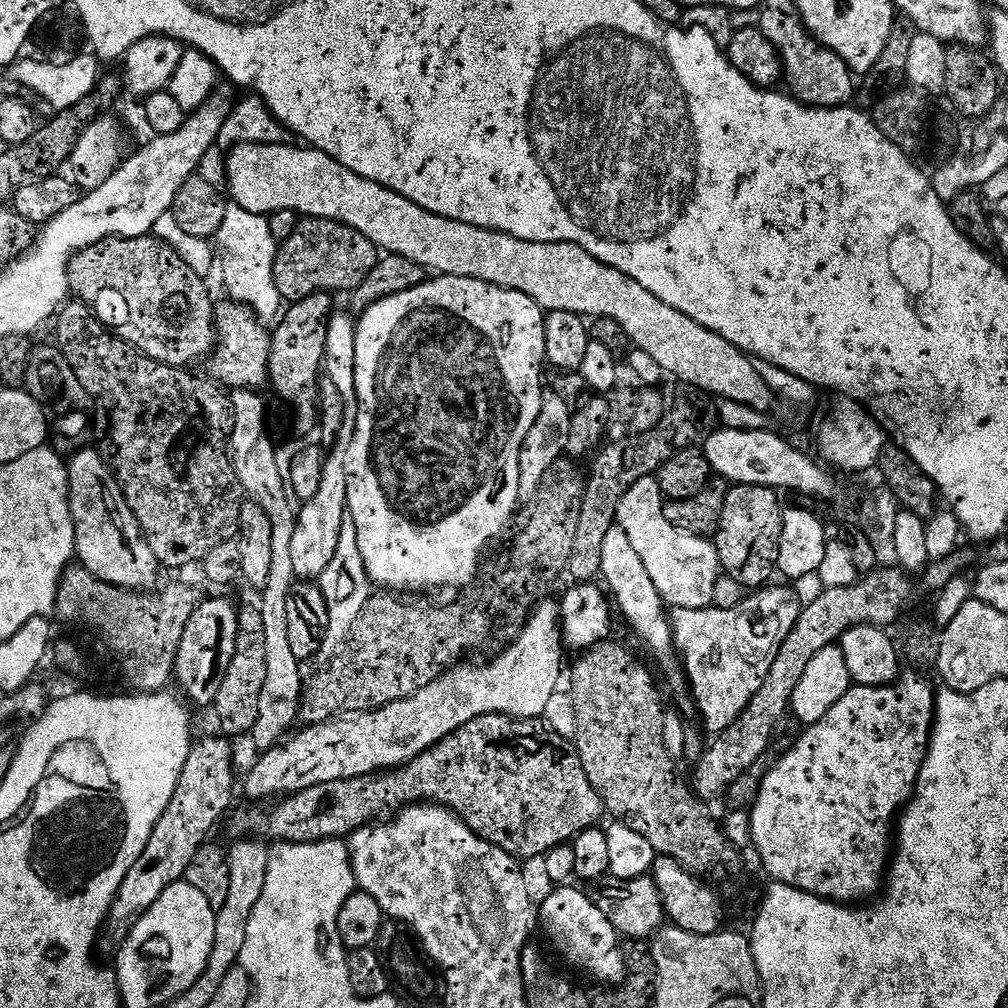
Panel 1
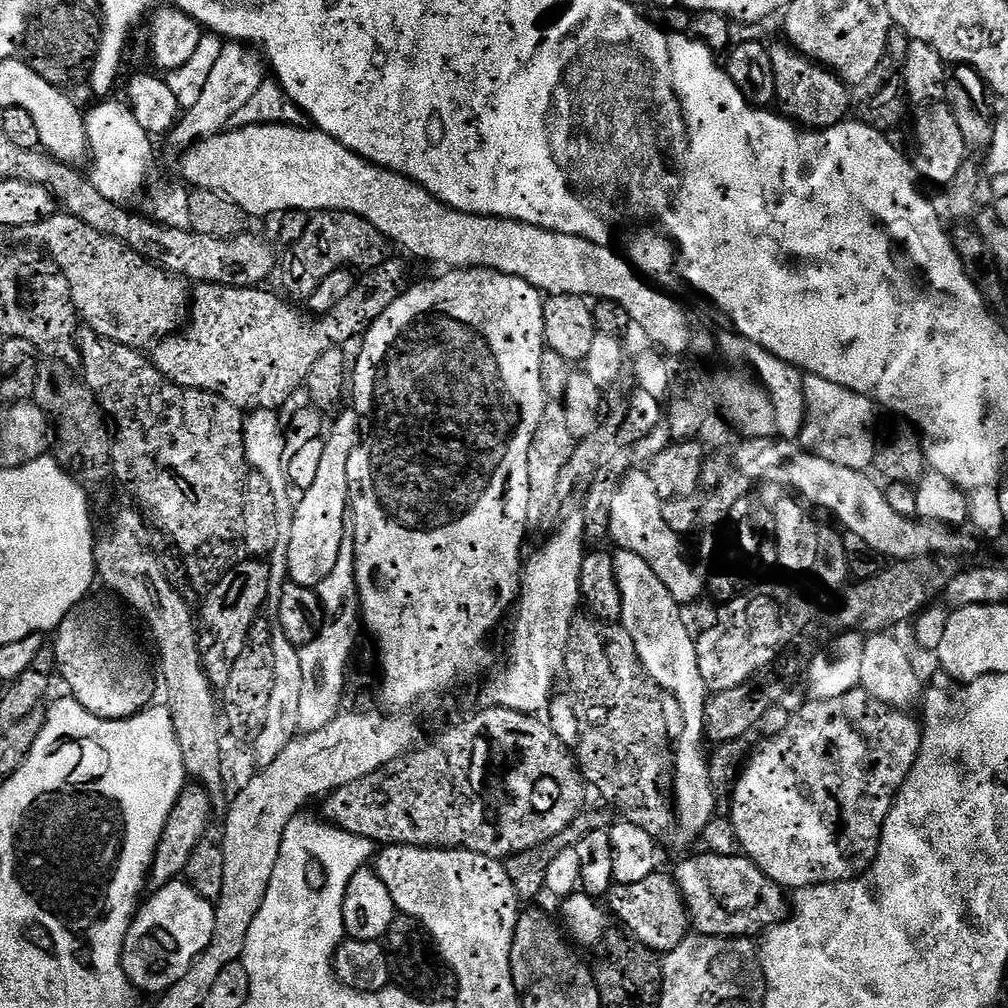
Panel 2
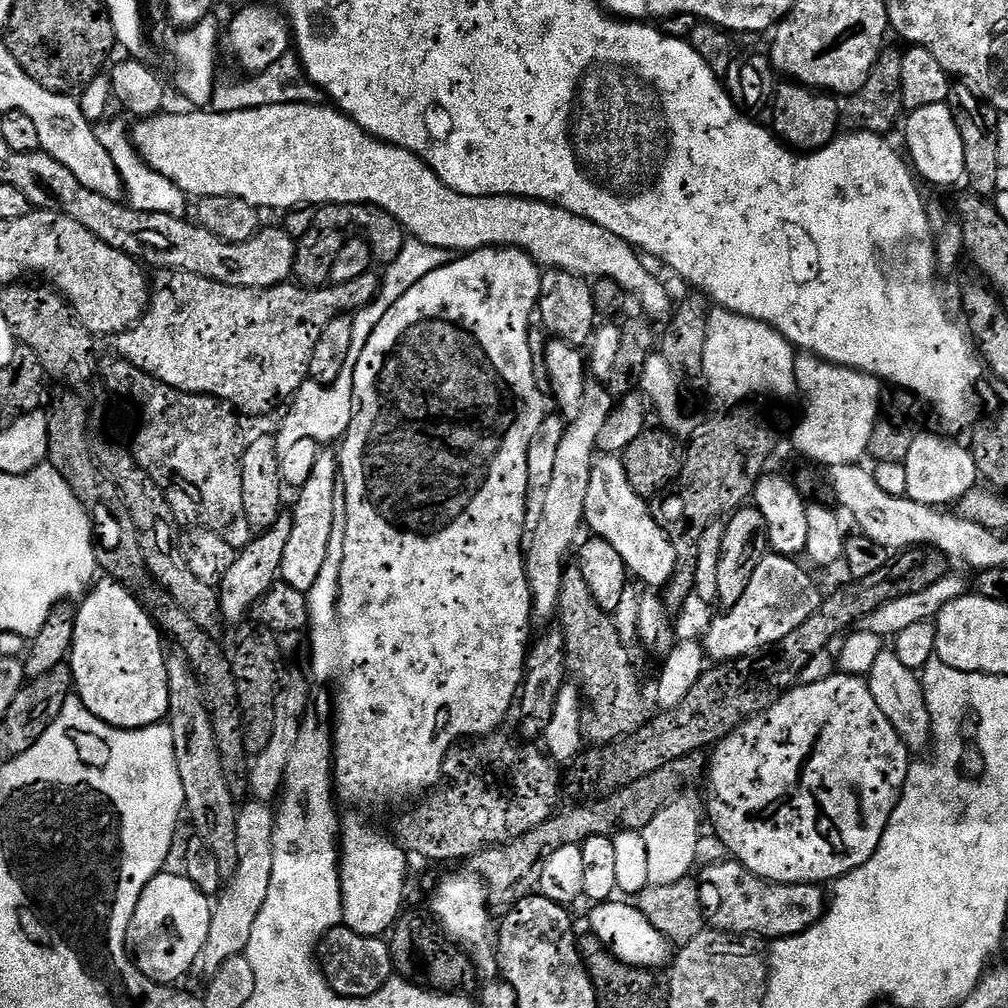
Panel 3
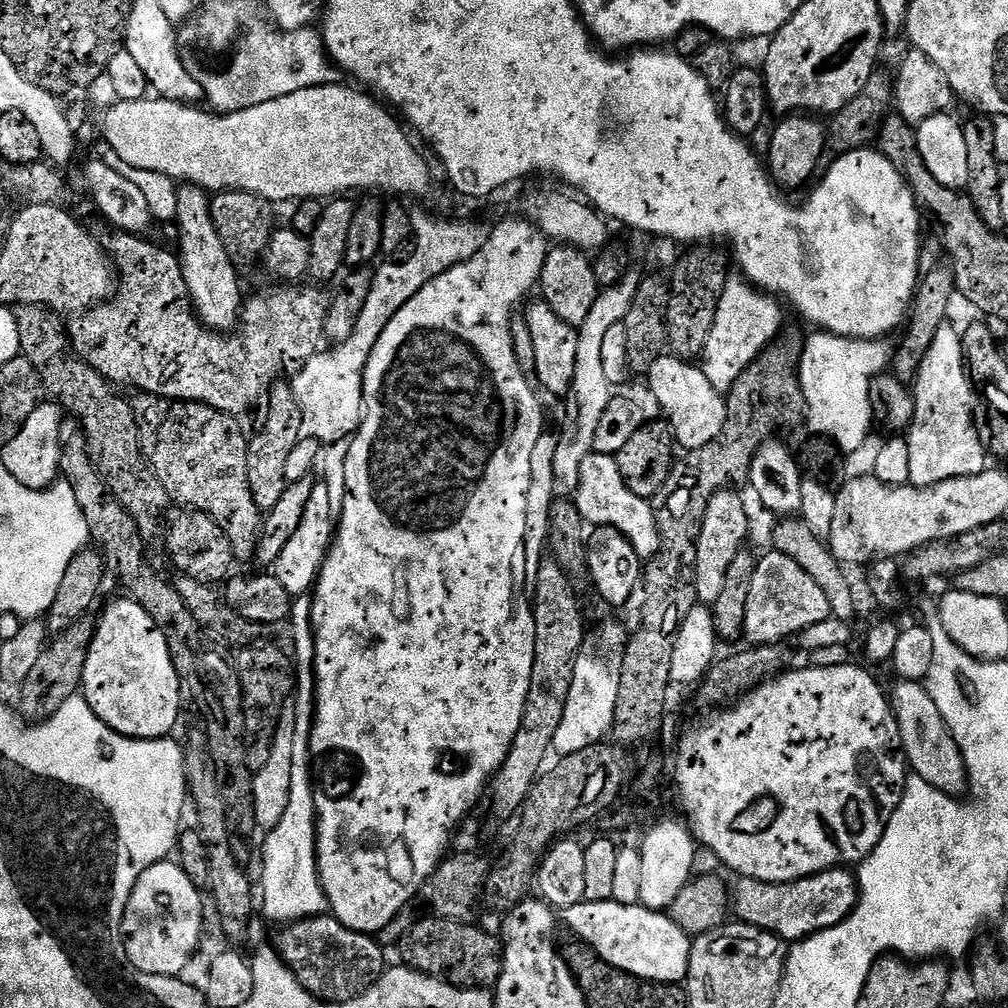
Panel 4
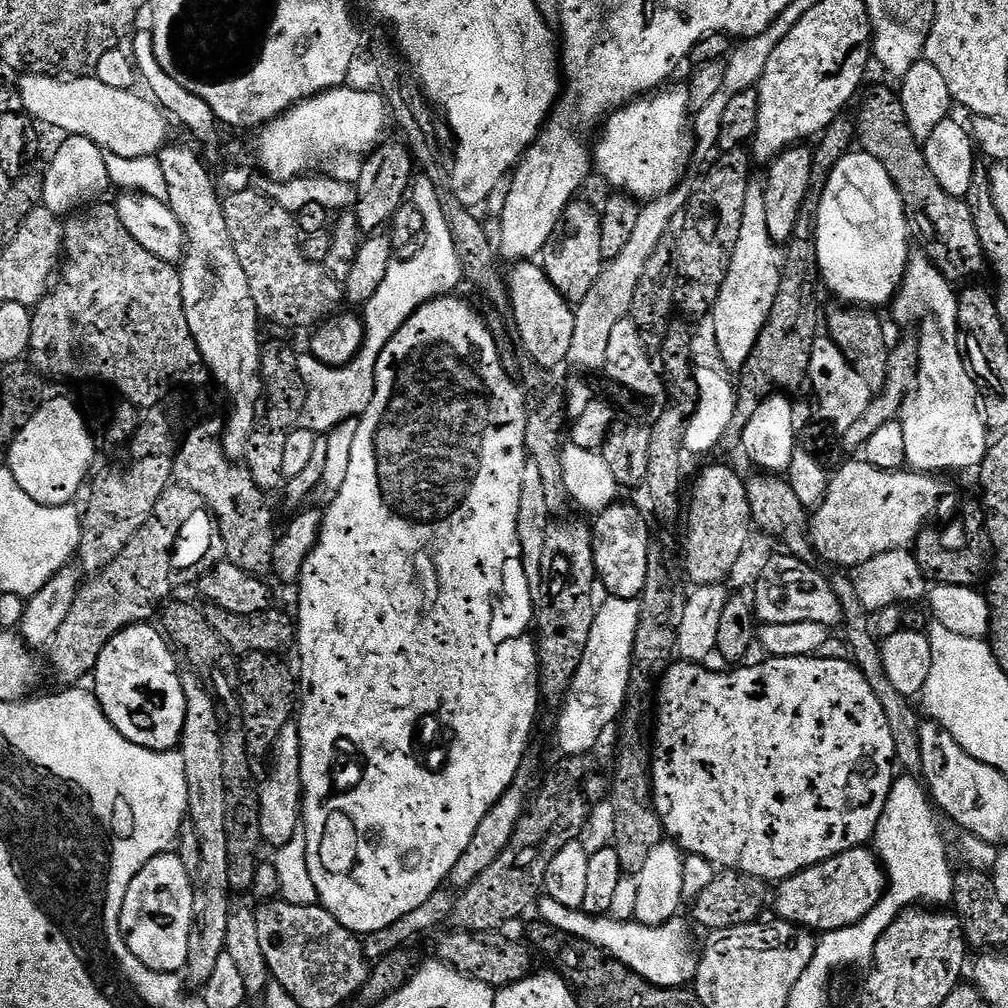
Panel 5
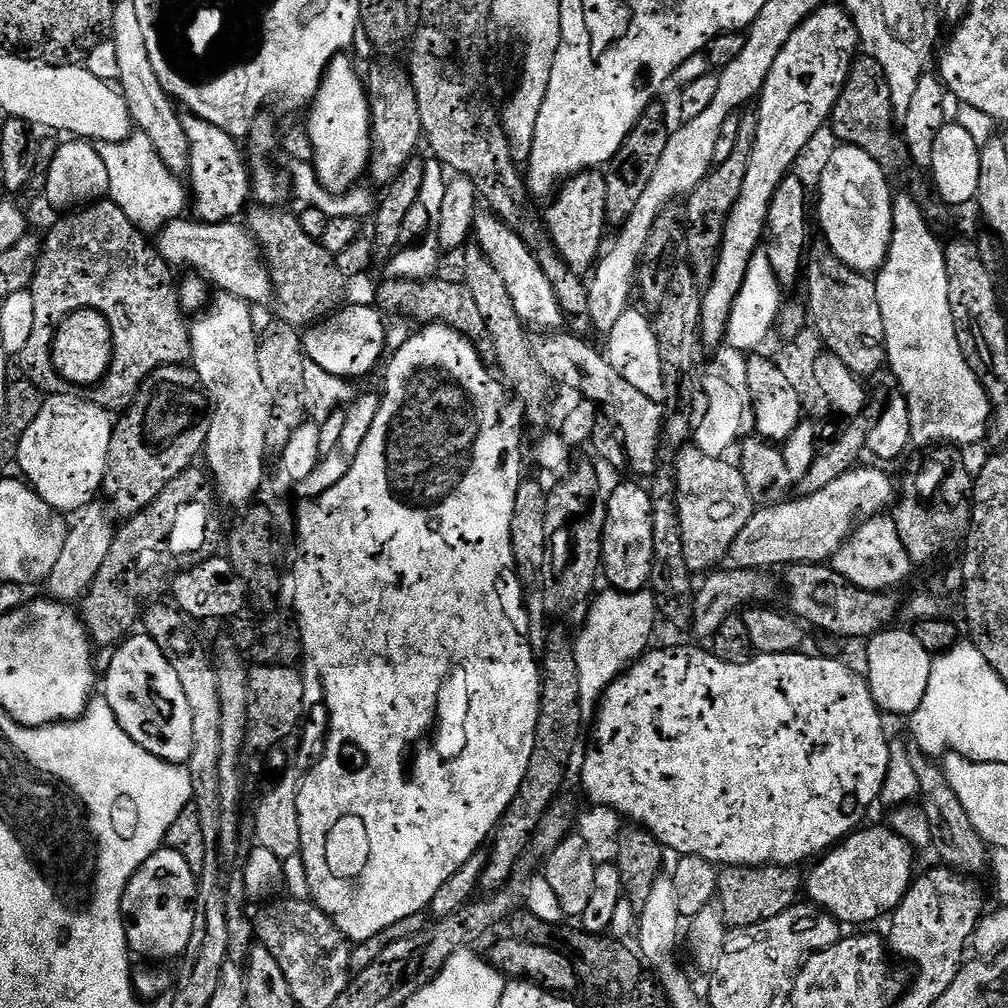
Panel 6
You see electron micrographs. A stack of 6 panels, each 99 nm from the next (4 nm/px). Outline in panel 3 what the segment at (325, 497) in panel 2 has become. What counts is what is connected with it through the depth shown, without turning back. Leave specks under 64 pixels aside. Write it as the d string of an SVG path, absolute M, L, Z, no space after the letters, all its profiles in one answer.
M321 450L318 462L314 462L314 471L310 478L298 489L300 496L296 500L296 509L290 512L293 530L286 552L282 557L280 578L283 583L293 586L299 592L307 594L318 573L322 562L326 562L326 550L330 550L330 532L334 521L334 494L340 479L340 457L335 451Z

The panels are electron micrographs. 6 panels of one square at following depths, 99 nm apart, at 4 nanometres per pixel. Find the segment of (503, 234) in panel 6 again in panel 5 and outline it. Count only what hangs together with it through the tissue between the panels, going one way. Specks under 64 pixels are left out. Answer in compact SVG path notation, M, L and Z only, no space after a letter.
M516 262L511 267L512 273L506 276L508 302L516 332L528 351L527 359L543 368L556 370L560 363L568 360L570 341L574 339L576 313L573 305L558 294L558 290L554 290L539 263Z

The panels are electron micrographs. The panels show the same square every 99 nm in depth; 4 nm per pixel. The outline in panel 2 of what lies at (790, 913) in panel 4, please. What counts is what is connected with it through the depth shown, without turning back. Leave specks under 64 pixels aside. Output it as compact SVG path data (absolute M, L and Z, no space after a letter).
M707 850L701 853L701 856L686 857L674 869L691 927L699 935L756 938L781 920L788 919L789 893L773 882L754 861L743 854L715 856Z

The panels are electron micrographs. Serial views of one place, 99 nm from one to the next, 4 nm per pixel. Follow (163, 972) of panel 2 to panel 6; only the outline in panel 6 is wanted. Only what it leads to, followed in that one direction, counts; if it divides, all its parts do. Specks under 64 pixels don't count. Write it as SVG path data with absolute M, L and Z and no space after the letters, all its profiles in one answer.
M167 846L161 847L155 852L137 872L130 878L130 882L124 891L124 897L120 903L120 915L124 917L124 929L128 939L129 949L137 957L153 956L153 961L164 962L171 956L183 957L186 946L190 942L190 930L194 930L194 905L196 902L196 889L198 876L186 866L186 858Z

